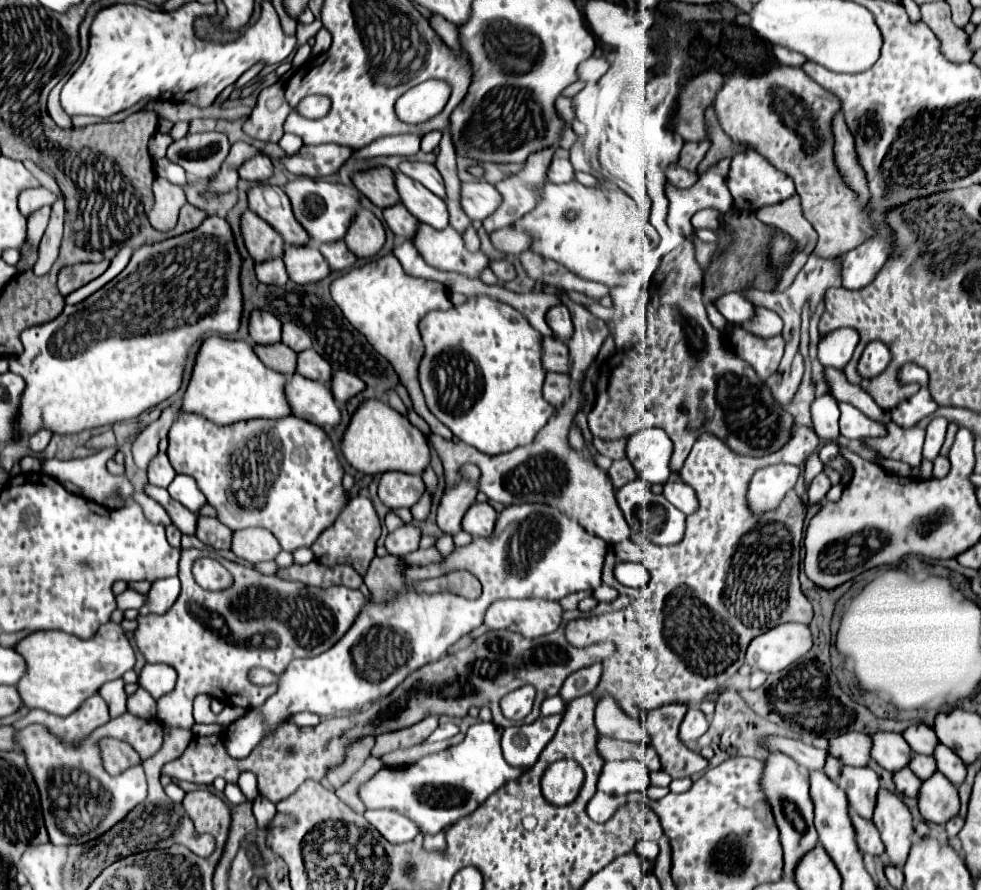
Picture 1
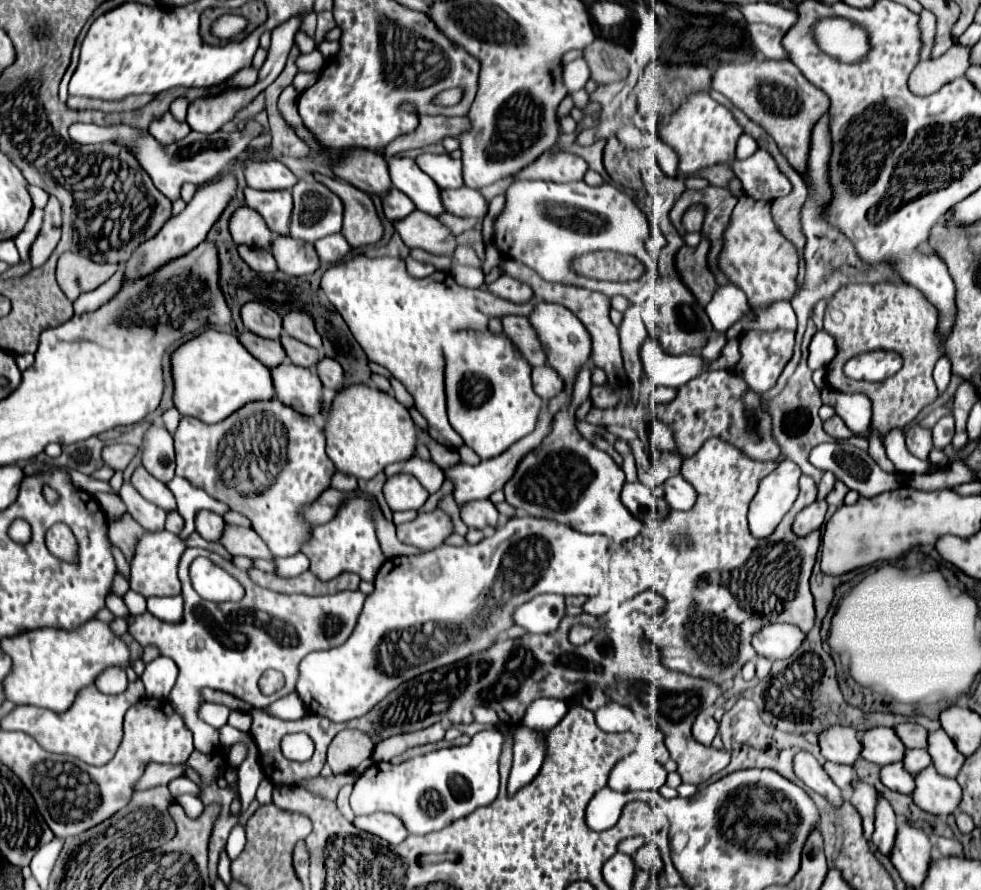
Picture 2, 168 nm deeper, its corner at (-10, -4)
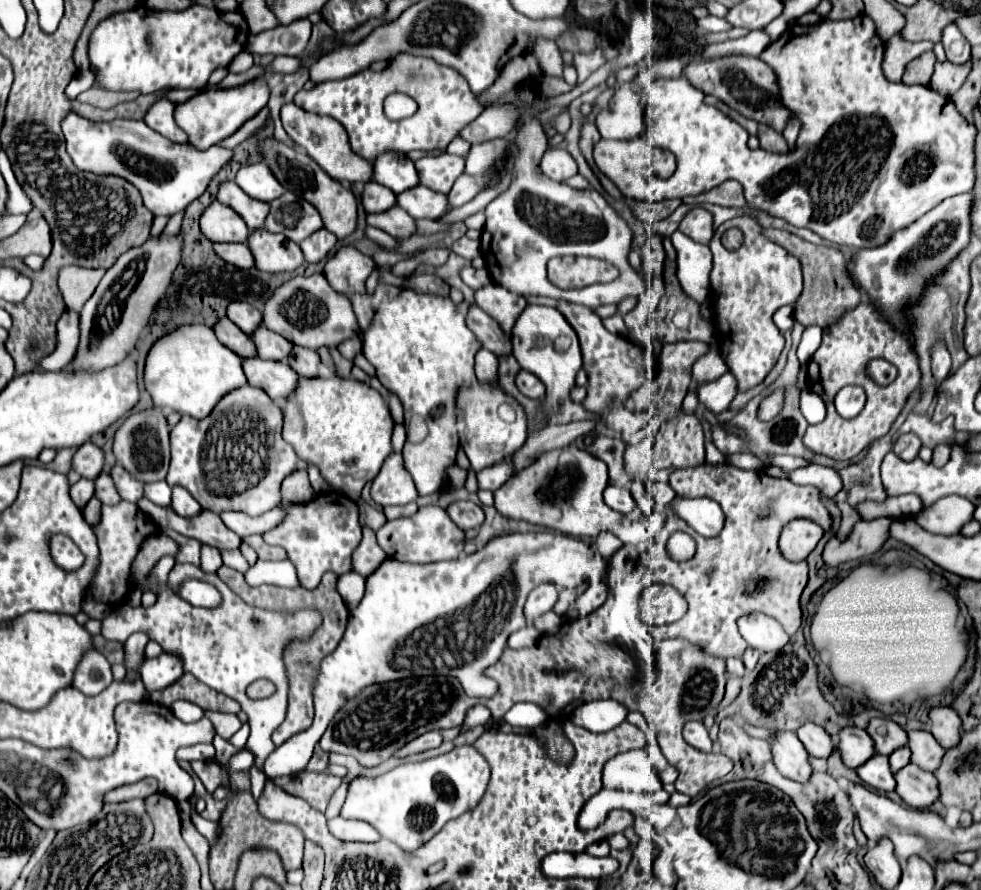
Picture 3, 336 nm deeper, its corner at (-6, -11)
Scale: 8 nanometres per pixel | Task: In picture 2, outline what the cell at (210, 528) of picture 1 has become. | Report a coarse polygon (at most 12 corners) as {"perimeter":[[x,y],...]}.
{"perimeter":[[212,511],[196,517],[196,531],[218,543],[224,519]]}

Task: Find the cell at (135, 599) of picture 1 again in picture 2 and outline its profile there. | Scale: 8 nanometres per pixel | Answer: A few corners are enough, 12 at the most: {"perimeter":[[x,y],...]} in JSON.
{"perimeter":[[110,593],[106,607],[116,617],[128,617],[130,611],[122,597]]}

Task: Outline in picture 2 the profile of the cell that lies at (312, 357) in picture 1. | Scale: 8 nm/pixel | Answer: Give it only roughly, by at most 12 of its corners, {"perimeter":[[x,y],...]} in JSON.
{"perimeter":[[280,337],[290,363],[316,371],[318,349]]}

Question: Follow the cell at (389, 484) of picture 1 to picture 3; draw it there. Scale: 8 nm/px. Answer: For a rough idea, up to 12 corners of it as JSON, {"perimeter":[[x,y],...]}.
{"perimeter":[[392,452],[372,482],[380,506],[418,498],[402,454]]}

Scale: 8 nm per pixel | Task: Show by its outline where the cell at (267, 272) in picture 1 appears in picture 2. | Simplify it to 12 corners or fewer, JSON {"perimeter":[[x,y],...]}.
{"perimeter":[[238,245],[242,259],[256,273],[276,273],[274,255],[268,249]]}

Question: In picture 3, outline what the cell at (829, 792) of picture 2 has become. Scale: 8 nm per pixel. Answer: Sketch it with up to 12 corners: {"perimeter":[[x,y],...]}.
{"perimeter":[[790,730],[770,742],[778,772],[792,780],[810,778],[808,752]]}

